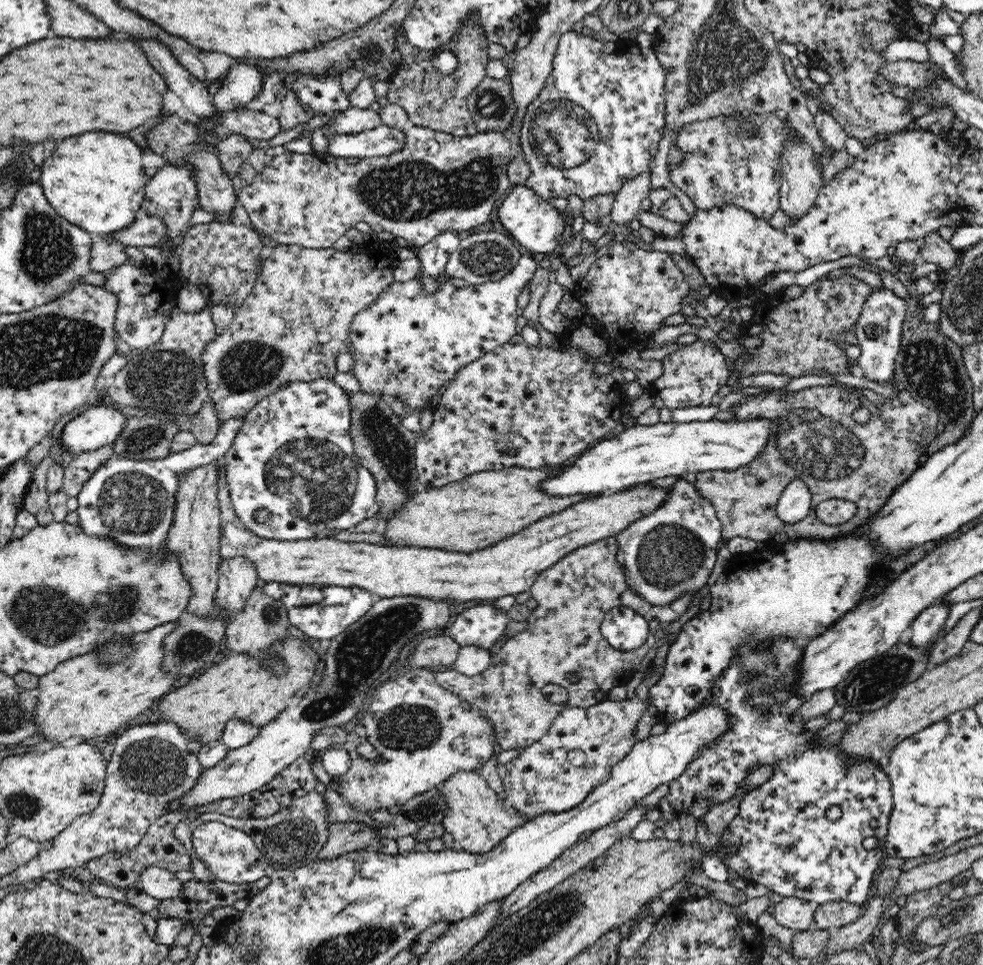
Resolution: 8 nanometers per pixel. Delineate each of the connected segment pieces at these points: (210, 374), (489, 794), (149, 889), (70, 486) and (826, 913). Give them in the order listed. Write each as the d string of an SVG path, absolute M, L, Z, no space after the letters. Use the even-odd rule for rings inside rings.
M385 236L371 240L368 246L371 252L388 252L388 256L392 256L382 256L378 262L366 254L344 254L333 247L317 249L297 244L276 245L270 256L262 260L263 267L257 282L236 309L228 328L219 331L218 336L201 352L208 400L213 402L219 421L244 417L257 402L288 383L320 378L328 380L338 373L336 357L340 352L349 352L348 331L352 319L396 282L394 270L400 263L396 256L398 246Z
M474 771L455 772L436 787L447 804L441 826L445 832L453 835L456 847L462 851L476 854L491 851L512 829L526 822L507 798L499 798L498 794L488 787L488 783Z
M149 866L139 874L136 886L148 896L161 901L182 894L182 883L175 873L157 866Z
M112 445L75 455L68 467L64 469L62 490L68 497L77 497L82 485L86 483L92 476L92 473L112 455Z
M838 899L836 902L826 902L818 905L814 913L813 928L827 930L832 926L842 927L856 922L863 914L864 906L851 904L845 900Z

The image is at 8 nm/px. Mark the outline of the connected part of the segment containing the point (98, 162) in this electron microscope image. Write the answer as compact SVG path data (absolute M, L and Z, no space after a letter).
M88 132L82 136L72 136L66 138L42 164L40 184L48 203L59 216L79 226L84 232L106 237L106 234L128 228L142 211L146 196L145 186L149 182L142 167L142 154L138 145L130 138L122 138L122 135L112 132Z

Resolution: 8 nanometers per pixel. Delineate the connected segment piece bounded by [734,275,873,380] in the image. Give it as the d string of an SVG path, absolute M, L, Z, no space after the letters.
M844 275L836 280L827 279L825 276L816 280L814 284L804 287L800 297L784 301L776 306L774 312L760 314L756 308L756 316L752 323L763 326L759 334L762 343L746 350L752 358L743 360L741 355L734 361L736 369L744 376L772 372L785 374L790 378L807 374L837 375L847 380L850 377L852 364L844 348L835 343L835 336L844 331L854 331L859 319L864 301L872 292L872 288L864 282Z

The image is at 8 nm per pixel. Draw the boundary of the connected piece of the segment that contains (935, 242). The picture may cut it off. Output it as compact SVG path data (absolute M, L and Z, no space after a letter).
M938 231L928 233L924 238L920 239L920 244L919 253L924 258L924 262L937 264L945 272L956 266L960 251L955 249L950 241L944 240Z

